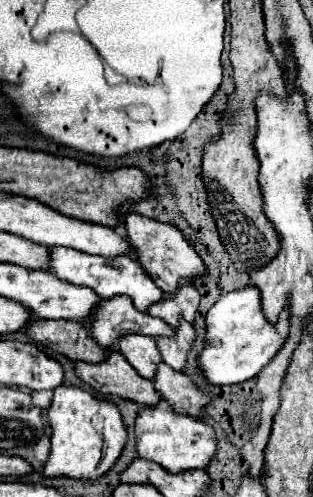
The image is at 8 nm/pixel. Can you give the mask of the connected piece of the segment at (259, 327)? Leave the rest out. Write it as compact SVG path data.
M242 288L220 296L206 314L206 344L198 354L198 370L212 386L230 386L254 378L282 348L288 336L288 310L280 314L276 326L268 324L260 310L260 294L256 288Z

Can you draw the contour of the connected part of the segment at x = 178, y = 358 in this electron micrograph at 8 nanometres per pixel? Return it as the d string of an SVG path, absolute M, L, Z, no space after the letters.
M180 318L180 324L176 326L174 336L154 338L154 340L156 340L156 346L162 354L162 360L172 368L182 370L184 364L186 364L186 354L192 348L192 342L194 342L194 328L192 328L190 322Z

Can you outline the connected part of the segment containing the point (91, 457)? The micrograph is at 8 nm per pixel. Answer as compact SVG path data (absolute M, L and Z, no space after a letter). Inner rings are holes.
M58 386L54 390L52 404L48 408L48 420L50 420L50 454L44 464L44 476L68 476L78 480L94 480L110 470L114 460L120 456L124 442L126 442L126 430L120 416L120 410L114 402L98 400L90 392L76 388L76 386ZM104 442L106 442L106 462L100 462L104 456Z

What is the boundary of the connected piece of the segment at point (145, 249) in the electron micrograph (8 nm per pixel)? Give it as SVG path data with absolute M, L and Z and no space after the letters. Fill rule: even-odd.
M124 212L120 214L120 222L126 230L126 240L132 246L132 254L140 262L140 266L146 270L146 274L152 278L152 282L164 292L164 294L174 294L176 288L182 284L188 284L192 276L204 272L204 264L194 252L194 248L186 242L182 232L172 226L164 224L134 212Z

